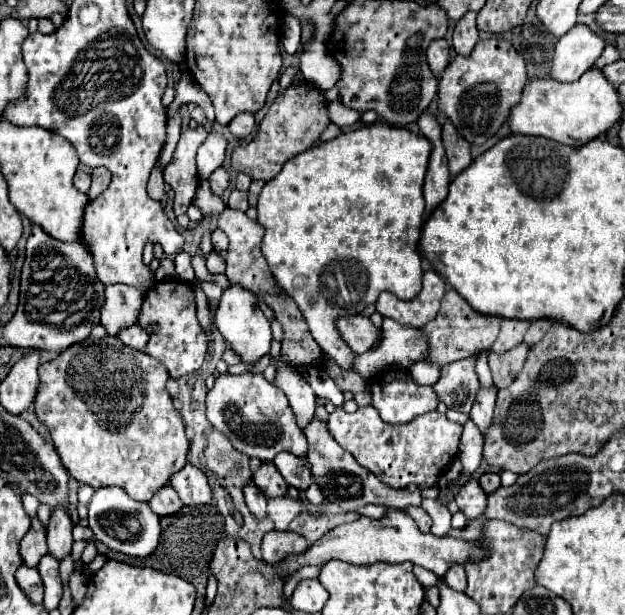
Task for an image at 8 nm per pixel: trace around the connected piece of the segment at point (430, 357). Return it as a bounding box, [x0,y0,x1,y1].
[421,287,501,365]

